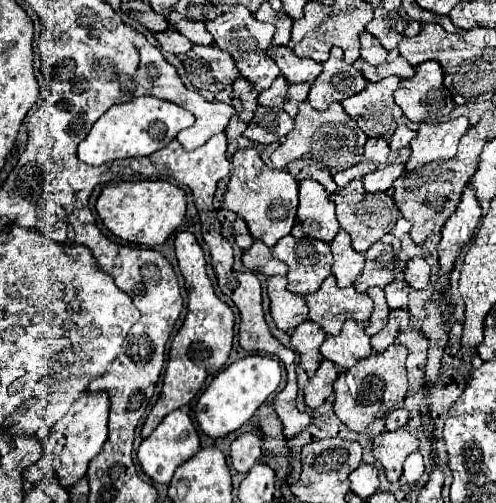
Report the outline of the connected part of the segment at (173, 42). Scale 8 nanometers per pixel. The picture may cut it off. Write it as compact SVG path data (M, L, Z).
M172 27L162 33L156 33L154 37L164 51L170 51L174 55L184 55L188 51L188 47L192 47L192 43L188 43L188 39L184 39L180 33L172 31Z

